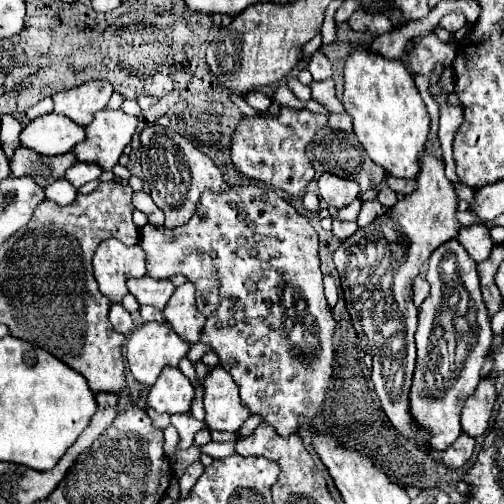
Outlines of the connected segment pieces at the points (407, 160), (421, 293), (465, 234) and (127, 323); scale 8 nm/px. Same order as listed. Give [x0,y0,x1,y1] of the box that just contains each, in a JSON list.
[[342,46,430,178],[412,278,428,306],[460,224,494,262],[110,304,132,334]]

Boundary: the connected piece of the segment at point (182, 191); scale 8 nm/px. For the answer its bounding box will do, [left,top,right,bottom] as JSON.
[132,126,224,228]

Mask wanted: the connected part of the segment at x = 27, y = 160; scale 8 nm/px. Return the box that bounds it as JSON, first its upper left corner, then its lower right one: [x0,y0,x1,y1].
[10,148,78,186]

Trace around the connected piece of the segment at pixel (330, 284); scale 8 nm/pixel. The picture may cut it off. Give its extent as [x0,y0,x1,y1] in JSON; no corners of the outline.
[324,274,338,309]

